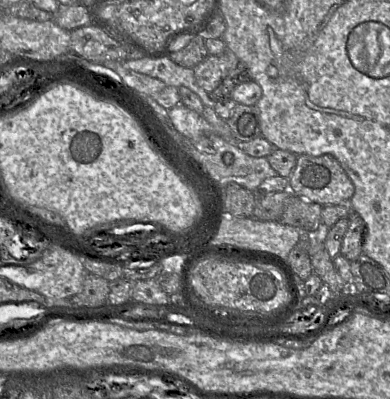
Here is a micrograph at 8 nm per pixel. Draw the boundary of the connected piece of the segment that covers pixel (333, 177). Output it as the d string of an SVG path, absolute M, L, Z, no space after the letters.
M298 155L288 178L288 190L321 206L348 204L354 185L340 163L331 155Z

